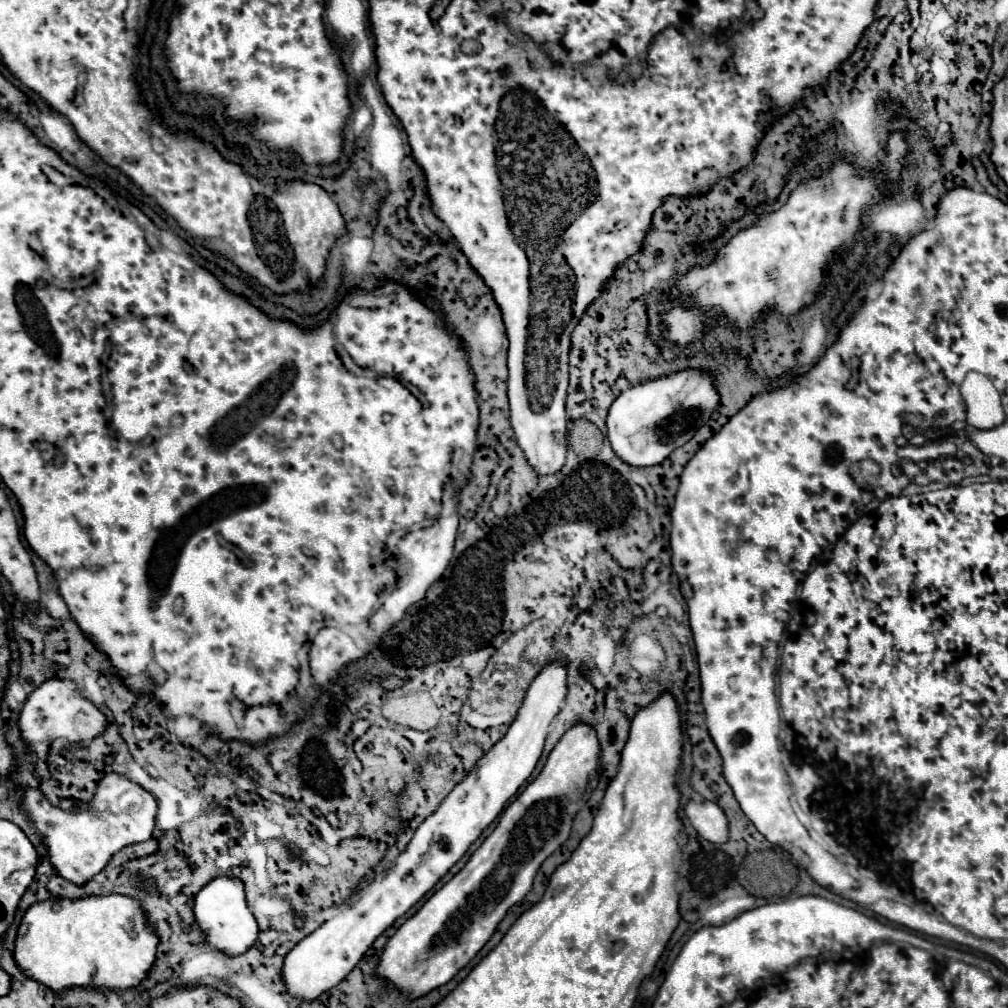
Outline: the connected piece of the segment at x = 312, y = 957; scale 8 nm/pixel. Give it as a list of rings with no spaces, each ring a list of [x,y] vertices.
[[[549,663],[535,677],[507,735],[475,763],[465,779],[443,799],[437,811],[417,827],[409,845],[397,855],[393,865],[375,875],[355,901],[345,905],[335,917],[293,947],[283,965],[283,981],[291,995],[313,1001],[341,983],[371,943],[391,927],[397,917],[405,915],[429,889],[433,889],[433,885],[465,855],[469,845],[495,821],[505,803],[529,779],[541,757],[547,729],[567,695],[567,671],[569,669],[561,663]]]

